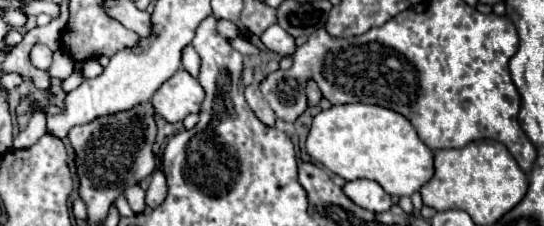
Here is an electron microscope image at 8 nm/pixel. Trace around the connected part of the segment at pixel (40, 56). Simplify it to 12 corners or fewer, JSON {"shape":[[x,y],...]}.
{"shape":[[36,43],[30,61],[38,69],[50,69],[52,51]]}

